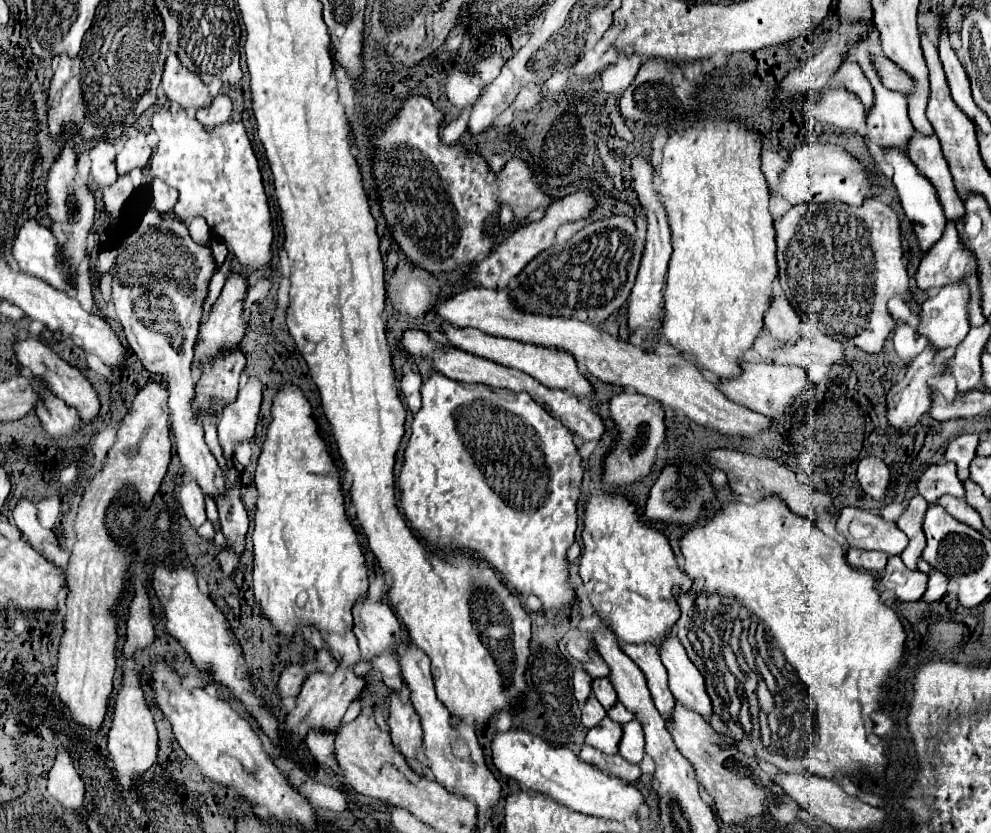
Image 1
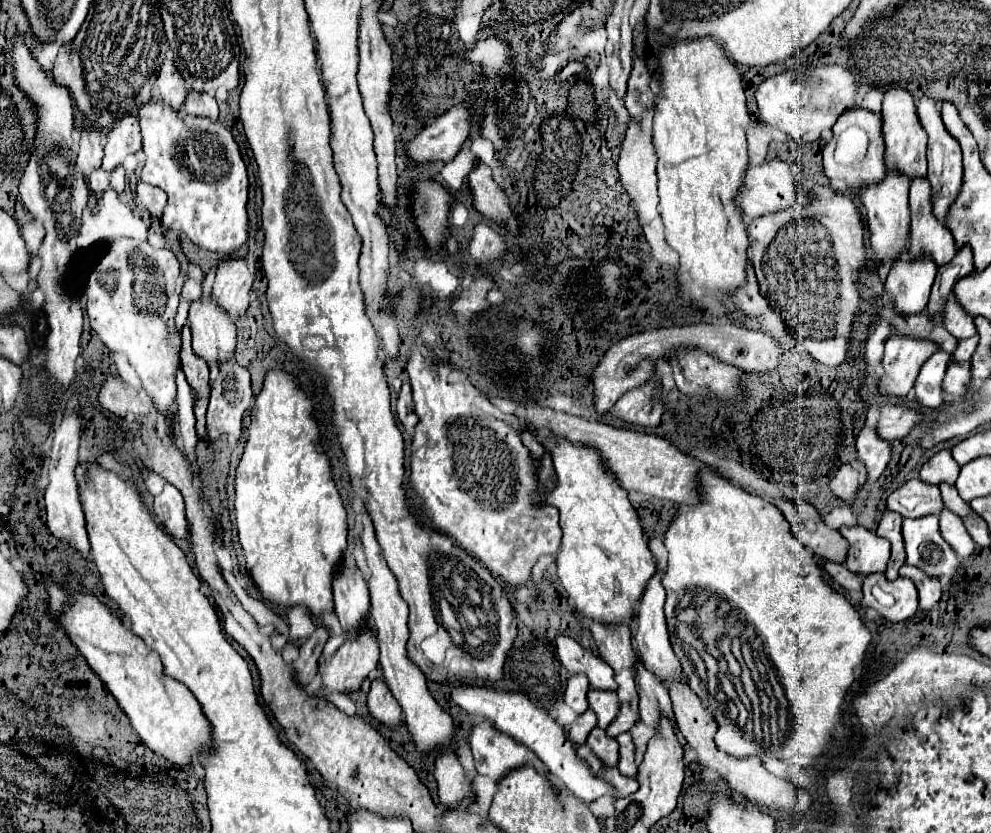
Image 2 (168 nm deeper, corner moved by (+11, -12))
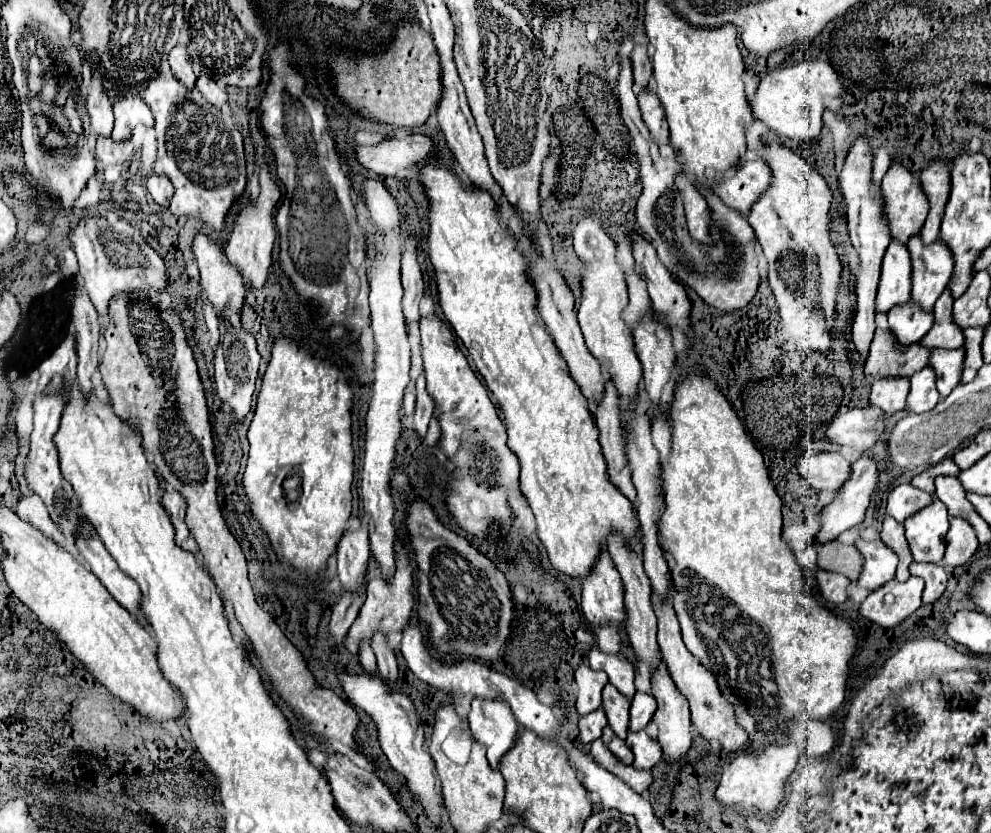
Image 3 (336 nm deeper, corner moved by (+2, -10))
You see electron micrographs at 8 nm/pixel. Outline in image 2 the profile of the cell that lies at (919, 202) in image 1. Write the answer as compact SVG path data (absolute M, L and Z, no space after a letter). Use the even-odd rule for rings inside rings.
M905 252L901 256L901 260L897 260L893 264L893 268L885 280L885 292L891 296L891 304L899 316L913 316L927 308L927 300L929 300L929 292L931 292L935 274L937 274L937 266L933 264L933 260L929 260L925 256L911 260Z

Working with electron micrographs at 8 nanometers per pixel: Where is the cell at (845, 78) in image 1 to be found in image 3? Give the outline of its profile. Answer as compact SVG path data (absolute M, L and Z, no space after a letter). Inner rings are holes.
M866 136L856 138L856 142L852 144L842 164L840 190L848 204L846 216L848 216L850 242L860 254L860 266L862 266L862 272L856 276L856 314L854 314L854 324L852 324L852 340L856 344L856 350L862 354L862 358L866 358L870 338L874 336L874 330L876 330L874 312L876 312L876 290L878 290L878 280L880 280L880 262L886 252L886 244L890 244L890 228L886 222L888 218L882 210L884 196L872 178L872 148Z

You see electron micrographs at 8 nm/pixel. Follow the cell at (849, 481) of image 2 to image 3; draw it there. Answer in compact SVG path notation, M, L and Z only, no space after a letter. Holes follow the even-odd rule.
M838 452L804 454L798 460L798 472L818 492L838 492L852 474L850 462Z

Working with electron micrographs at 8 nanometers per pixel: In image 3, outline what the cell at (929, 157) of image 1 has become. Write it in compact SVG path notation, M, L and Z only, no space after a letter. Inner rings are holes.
M920 232L908 240L912 258L912 300L922 308L932 308L954 272L954 256L944 240L924 244Z

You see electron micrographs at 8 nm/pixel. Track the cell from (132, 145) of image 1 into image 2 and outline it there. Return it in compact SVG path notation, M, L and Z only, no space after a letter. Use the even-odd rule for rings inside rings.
M129 114L115 122L115 126L107 134L105 142L105 156L103 156L103 170L113 170L119 166L125 156L141 150L141 132L139 132L139 120L137 116Z

